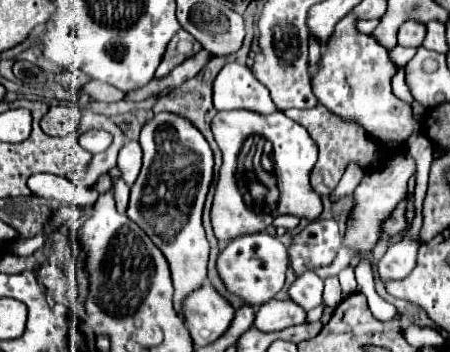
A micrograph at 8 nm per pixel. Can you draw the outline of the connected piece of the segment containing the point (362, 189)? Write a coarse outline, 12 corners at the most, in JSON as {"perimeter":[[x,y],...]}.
{"perimeter":[[390,153],[354,191],[342,245],[356,257],[338,277],[356,291],[354,267],[374,249],[382,221],[404,199],[416,163]]}

